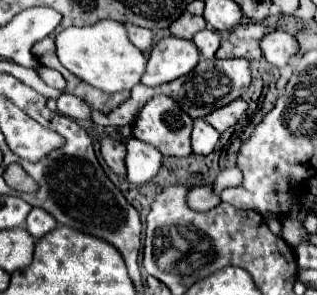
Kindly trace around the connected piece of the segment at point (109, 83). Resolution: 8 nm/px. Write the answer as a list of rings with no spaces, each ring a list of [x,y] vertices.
[[[97,21],[87,27],[69,27],[55,37],[57,57],[65,69],[87,85],[101,89],[105,93],[115,93],[131,89],[137,85],[145,73],[147,57],[139,51],[125,33],[125,27],[119,21]]]

